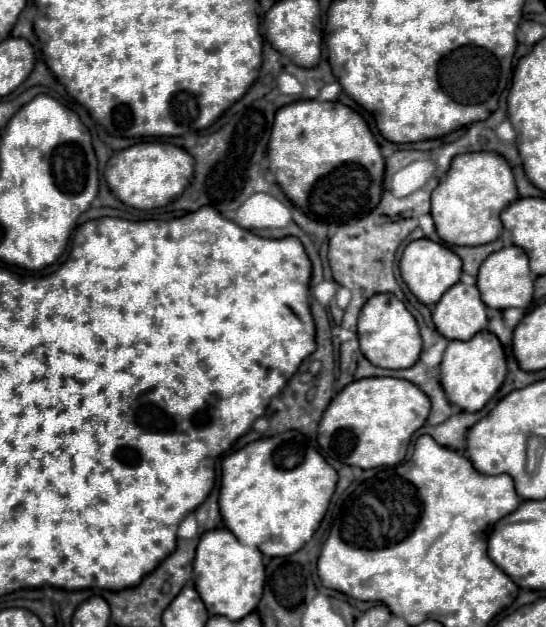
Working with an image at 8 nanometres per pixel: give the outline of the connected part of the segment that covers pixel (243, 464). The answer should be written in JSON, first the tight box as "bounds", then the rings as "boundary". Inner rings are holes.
{"bounds":[220,430,338,556],"boundary":[[[288,430],[276,436],[260,438],[246,444],[242,450],[222,460],[222,488],[220,488],[220,514],[228,530],[248,544],[256,544],[266,556],[290,556],[300,550],[320,526],[330,498],[338,482],[338,472],[324,460],[324,456],[298,432]]]}

